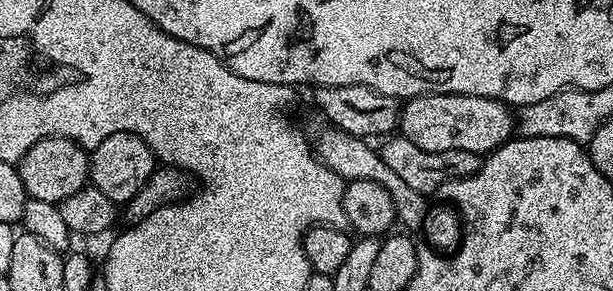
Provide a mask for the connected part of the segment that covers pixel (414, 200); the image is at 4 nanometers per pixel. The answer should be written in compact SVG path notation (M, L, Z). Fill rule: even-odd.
M322 126L322 131L315 139L315 154L323 165L327 165L334 171L340 179L355 181L375 181L387 189L387 194L391 197L391 202L395 204L397 223L409 233L427 233L427 219L433 213L433 206L428 199L426 192L411 189L411 185L406 185L399 176L381 159L381 152L376 146L370 145L366 140L355 137L346 131L340 131L335 126Z

